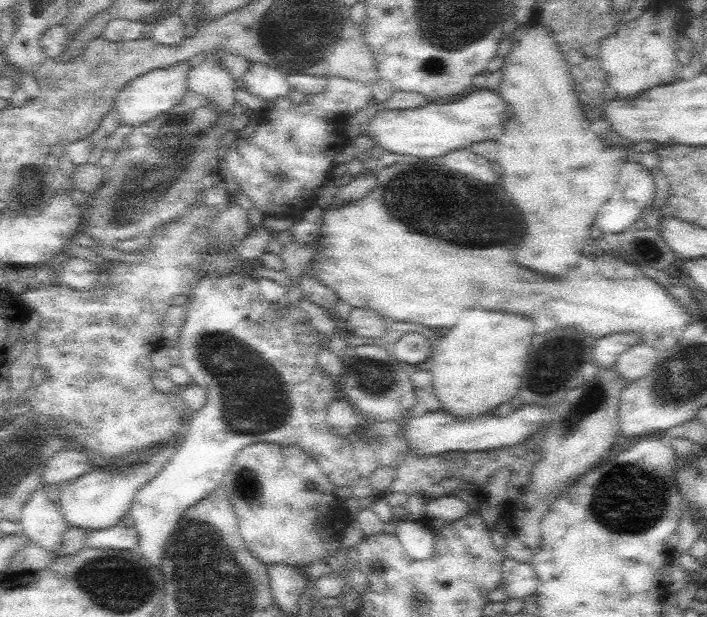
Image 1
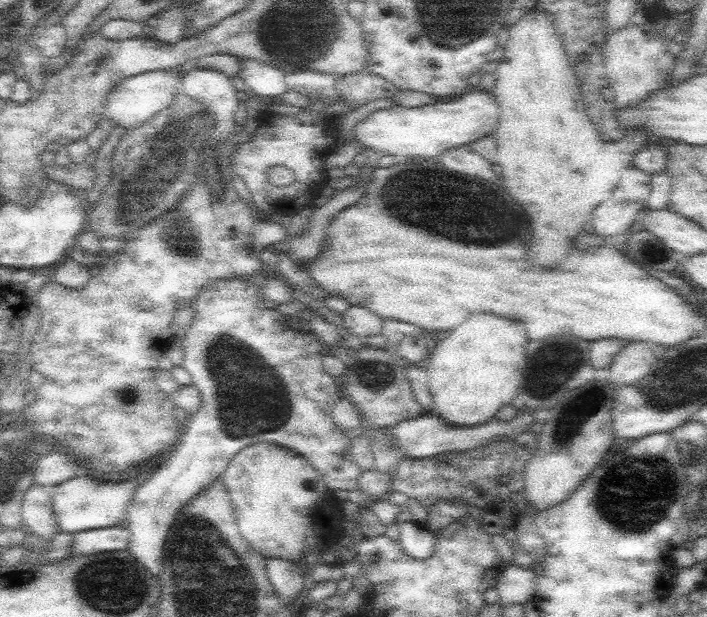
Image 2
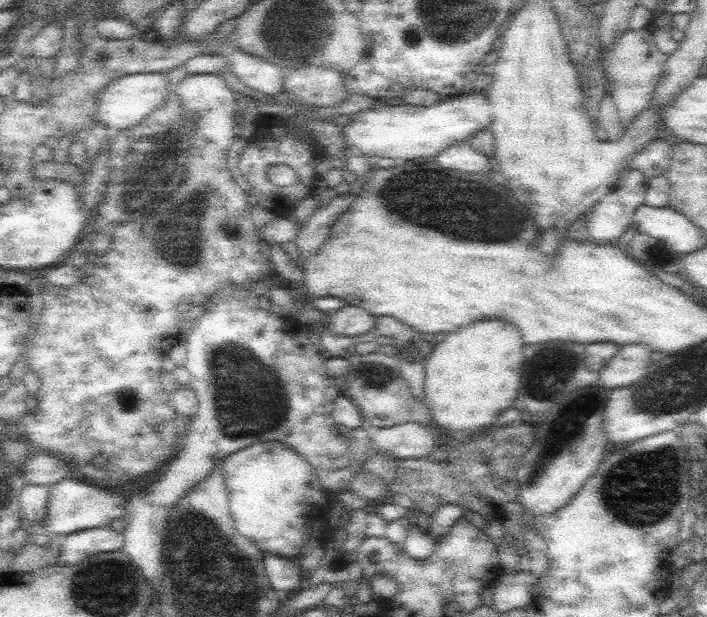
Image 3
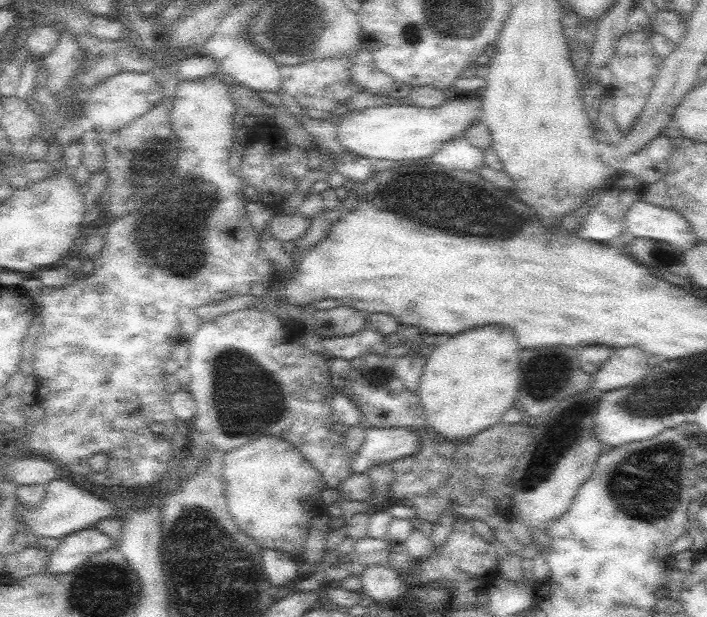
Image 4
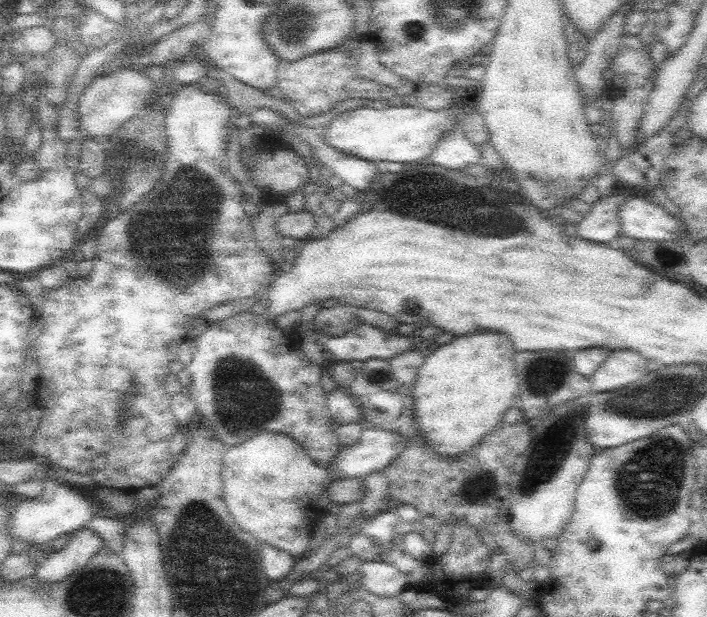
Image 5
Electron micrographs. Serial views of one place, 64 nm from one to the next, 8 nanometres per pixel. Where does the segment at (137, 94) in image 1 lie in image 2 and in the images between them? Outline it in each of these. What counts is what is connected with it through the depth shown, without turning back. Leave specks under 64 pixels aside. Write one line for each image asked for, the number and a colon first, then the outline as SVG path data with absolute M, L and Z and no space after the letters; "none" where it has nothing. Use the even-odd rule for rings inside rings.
2: M181 66L169 72L143 72L143 74L125 78L107 94L103 118L111 120L111 124L115 124L117 128L127 128L127 130L139 128L153 114L161 112L171 104L179 86L181 86Z

